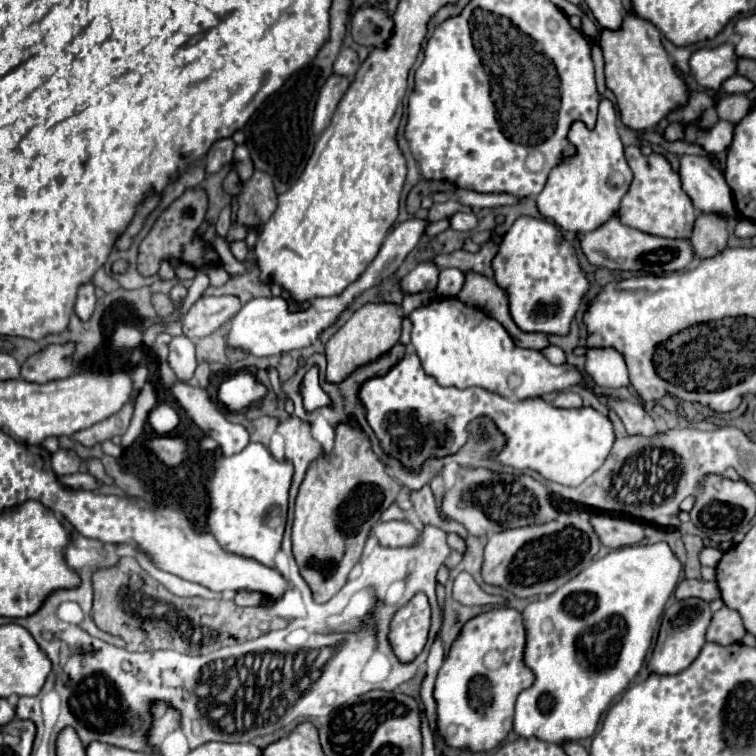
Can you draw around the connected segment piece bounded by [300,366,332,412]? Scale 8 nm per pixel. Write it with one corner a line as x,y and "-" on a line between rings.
312,366
302,384
300,384
300,394
302,394
302,400
304,400
304,410
306,412
312,412
312,410
318,410
322,406
332,406
332,400
330,396
322,390
320,386
320,380
318,380
318,366

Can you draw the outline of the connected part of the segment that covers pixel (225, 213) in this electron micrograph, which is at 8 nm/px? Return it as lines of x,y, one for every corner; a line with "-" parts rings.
230,206
220,212
220,218
216,222
216,234
222,236
222,238
226,238
228,230
230,230

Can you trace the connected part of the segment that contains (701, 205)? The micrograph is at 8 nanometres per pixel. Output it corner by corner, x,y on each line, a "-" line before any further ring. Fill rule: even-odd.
682,156
680,178
682,188
692,198
698,212
718,212
718,216
726,218
736,216
730,186
726,184
722,170
706,156

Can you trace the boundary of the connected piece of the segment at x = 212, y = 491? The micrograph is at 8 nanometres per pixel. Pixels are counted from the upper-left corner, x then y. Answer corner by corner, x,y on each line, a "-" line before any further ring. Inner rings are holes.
248,444
242,452
218,460
208,484
208,530
226,552
254,558
260,564
274,568
274,556
280,550
286,526
292,474
292,464
274,460
262,444

